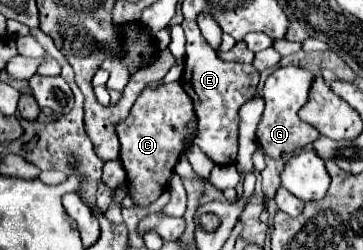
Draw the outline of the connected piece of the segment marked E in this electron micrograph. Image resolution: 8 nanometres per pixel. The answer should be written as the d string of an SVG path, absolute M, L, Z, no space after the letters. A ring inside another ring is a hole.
M182 21L186 33L186 63L182 75L182 87L194 101L198 115L198 133L194 143L218 165L230 165L236 161L238 151L238 107L256 95L258 71L254 65L240 65L222 61L208 41L202 37L196 21Z

